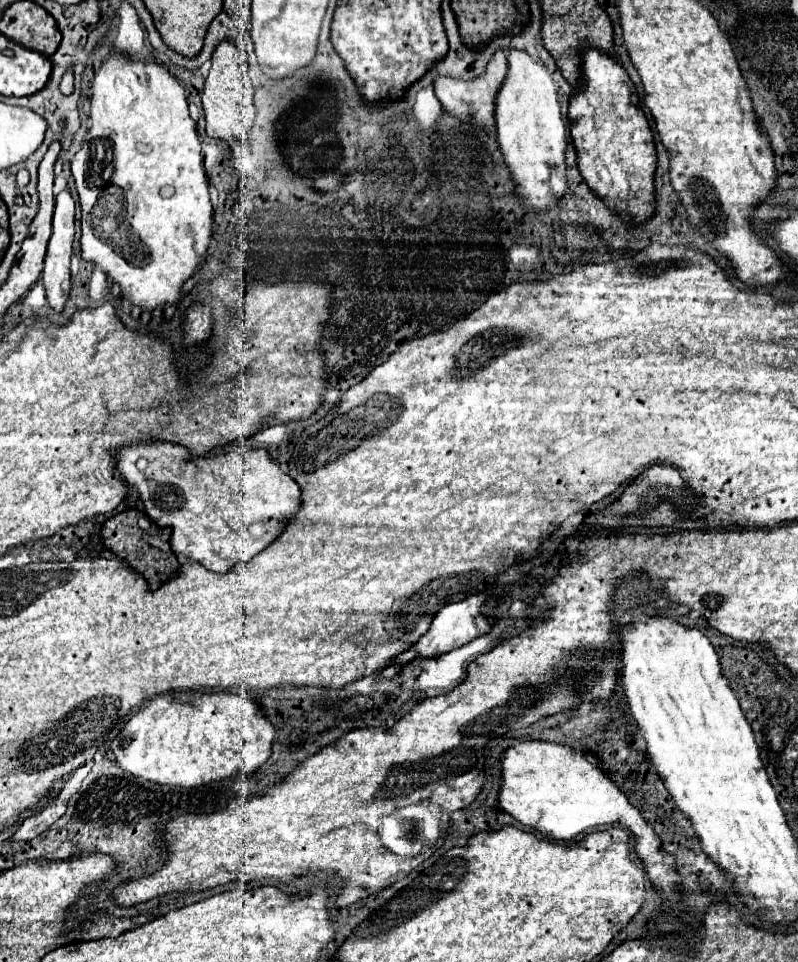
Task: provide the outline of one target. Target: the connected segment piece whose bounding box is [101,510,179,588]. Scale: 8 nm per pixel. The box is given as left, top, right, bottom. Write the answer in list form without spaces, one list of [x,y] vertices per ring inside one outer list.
[[[125,510],[115,514],[113,518],[109,518],[103,528],[101,528],[101,536],[105,546],[119,558],[123,558],[127,564],[131,564],[135,570],[139,570],[151,588],[157,588],[161,582],[165,582],[165,578],[173,576],[179,568],[177,556],[173,554],[171,546],[169,546],[169,534],[163,534],[163,530],[141,510]]]

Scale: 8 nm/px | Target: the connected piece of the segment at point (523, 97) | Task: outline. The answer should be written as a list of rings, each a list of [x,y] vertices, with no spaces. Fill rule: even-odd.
[[[509,48],[507,76],[495,98],[497,140],[505,162],[531,210],[547,210],[565,194],[565,122],[549,68],[529,52]]]

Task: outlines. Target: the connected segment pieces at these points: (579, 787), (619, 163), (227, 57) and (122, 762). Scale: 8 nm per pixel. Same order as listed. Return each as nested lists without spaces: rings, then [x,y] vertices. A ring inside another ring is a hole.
[[[523,740],[511,748],[507,748],[499,760],[499,808],[509,812],[513,818],[517,818],[519,822],[523,822],[525,826],[531,826],[535,830],[539,830],[543,836],[551,836],[555,840],[571,840],[573,836],[577,836],[579,832],[585,832],[587,828],[593,826],[601,826],[601,824],[621,824],[625,826],[637,840],[635,844],[635,852],[637,856],[643,860],[645,870],[649,874],[649,880],[653,882],[655,888],[663,890],[663,910],[671,910],[673,914],[677,914],[681,910],[681,906],[677,906],[679,902],[679,894],[675,888],[681,882],[681,876],[675,872],[675,860],[671,854],[661,850],[661,840],[659,836],[653,832],[653,828],[643,820],[641,812],[629,804],[627,796],[621,794],[621,790],[609,780],[609,776],[599,770],[597,766],[593,766],[581,752],[571,750],[569,746],[563,744],[555,744],[555,742],[545,742],[545,740]]]
[[[585,48],[581,58],[581,88],[569,100],[571,138],[577,150],[577,168],[589,188],[613,210],[625,214],[625,222],[641,224],[653,214],[655,144],[649,122],[639,106],[635,86],[627,70],[609,54]]]
[[[223,40],[215,48],[201,100],[207,120],[207,134],[211,138],[227,140],[233,146],[233,154],[237,154],[239,146],[243,144],[253,126],[255,106],[253,106],[253,84],[247,74],[247,54],[241,48],[237,48],[233,40]]]
[[[243,688],[236,693],[172,692],[155,696],[123,726],[117,738],[113,738],[111,750],[117,758],[117,764],[125,772],[131,772],[133,776],[145,778],[155,784],[195,788],[229,776],[251,774],[271,756],[275,738],[273,724],[265,716],[261,716],[260,713],[263,711],[251,702],[251,699],[252,697]],[[187,716],[193,722],[185,724]]]

